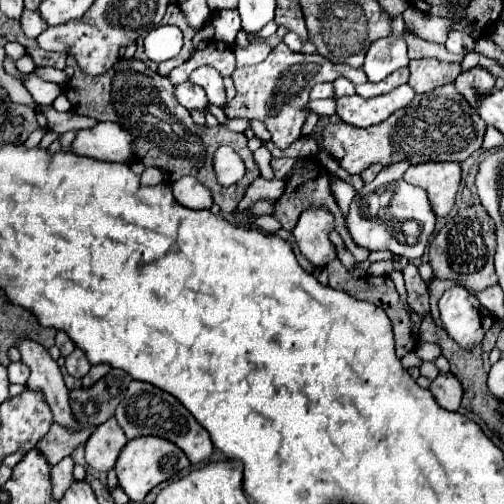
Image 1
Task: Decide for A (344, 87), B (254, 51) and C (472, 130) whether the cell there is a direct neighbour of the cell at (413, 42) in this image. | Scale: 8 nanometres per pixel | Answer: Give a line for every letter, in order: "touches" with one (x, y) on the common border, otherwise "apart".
A: apart
B: apart
C: apart

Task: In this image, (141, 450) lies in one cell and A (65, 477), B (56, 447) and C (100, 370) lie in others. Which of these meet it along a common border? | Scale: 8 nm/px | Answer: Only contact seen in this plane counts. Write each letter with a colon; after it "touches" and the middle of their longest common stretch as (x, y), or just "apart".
A: apart
B: apart
C: apart

